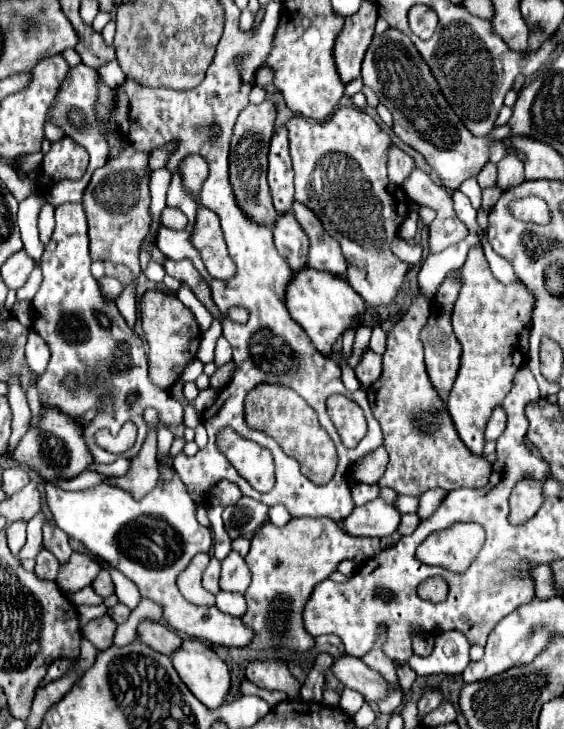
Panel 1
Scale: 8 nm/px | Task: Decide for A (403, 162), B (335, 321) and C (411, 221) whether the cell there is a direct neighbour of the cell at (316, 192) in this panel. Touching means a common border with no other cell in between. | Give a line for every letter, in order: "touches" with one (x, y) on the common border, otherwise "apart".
A: touches (387, 171)
B: touches (356, 292)
C: touches (401, 223)

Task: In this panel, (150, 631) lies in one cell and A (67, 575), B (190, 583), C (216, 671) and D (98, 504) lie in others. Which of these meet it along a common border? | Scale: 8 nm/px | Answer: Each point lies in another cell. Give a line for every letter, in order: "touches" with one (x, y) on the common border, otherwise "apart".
A: apart
B: apart
C: touches (178, 648)
D: touches (172, 628)

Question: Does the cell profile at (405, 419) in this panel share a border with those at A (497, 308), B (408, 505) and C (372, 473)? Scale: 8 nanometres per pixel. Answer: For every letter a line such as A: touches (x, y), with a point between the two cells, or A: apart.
A: touches (458, 434)
B: touches (409, 495)
C: touches (387, 463)

